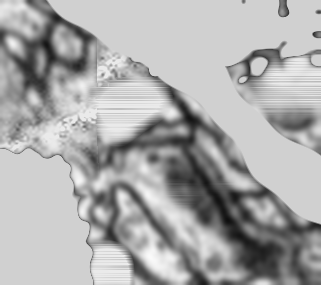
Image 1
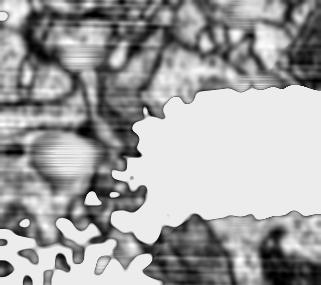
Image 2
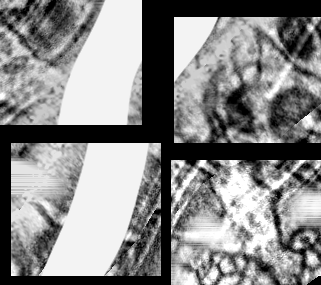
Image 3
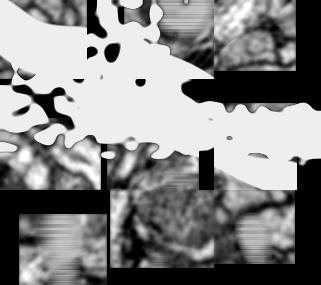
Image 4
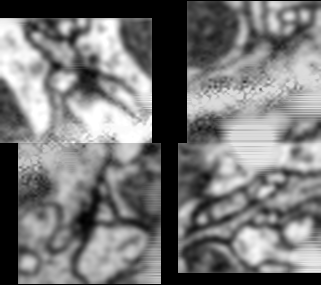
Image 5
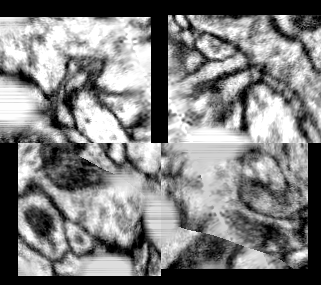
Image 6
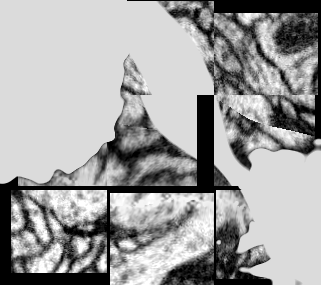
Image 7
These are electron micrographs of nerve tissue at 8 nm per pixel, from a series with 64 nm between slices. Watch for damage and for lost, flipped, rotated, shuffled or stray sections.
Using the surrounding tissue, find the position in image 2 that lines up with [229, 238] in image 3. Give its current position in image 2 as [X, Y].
[206, 65]

